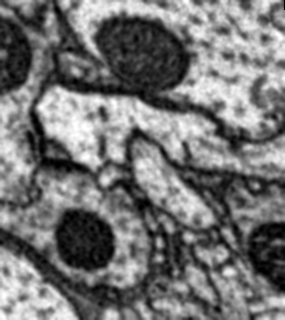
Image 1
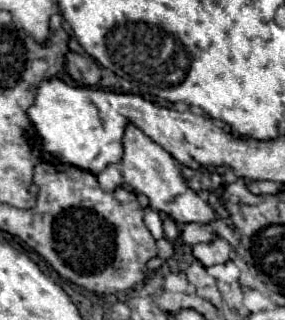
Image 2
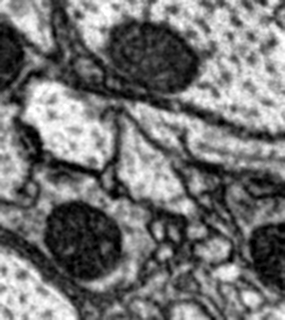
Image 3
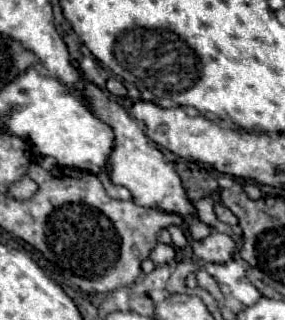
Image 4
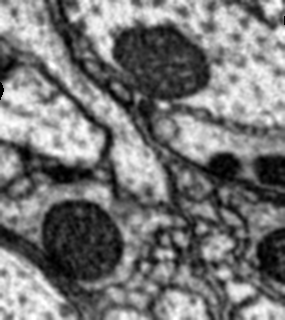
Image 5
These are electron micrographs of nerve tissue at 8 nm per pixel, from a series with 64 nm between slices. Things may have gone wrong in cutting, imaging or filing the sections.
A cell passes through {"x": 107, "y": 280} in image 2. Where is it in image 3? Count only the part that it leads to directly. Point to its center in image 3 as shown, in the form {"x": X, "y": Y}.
{"x": 99, "y": 241}

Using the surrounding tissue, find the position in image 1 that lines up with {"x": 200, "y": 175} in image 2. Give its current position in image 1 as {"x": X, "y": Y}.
{"x": 200, "y": 175}

